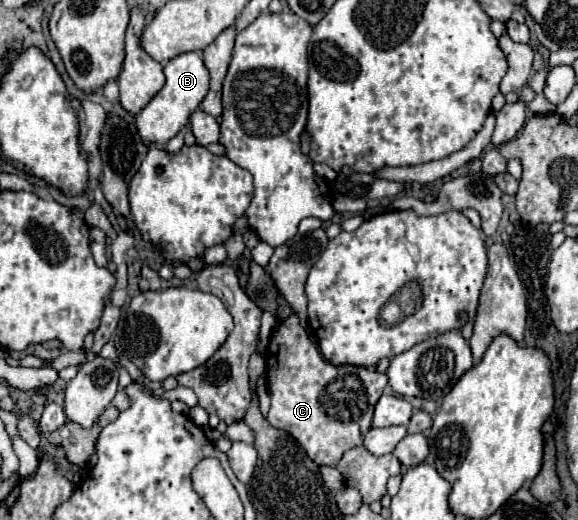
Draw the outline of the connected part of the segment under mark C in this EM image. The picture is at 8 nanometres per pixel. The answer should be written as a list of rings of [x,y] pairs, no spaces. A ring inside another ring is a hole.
[[[295,314],[277,328],[265,362],[265,376],[271,394],[267,420],[275,428],[289,432],[305,448],[311,460],[317,464],[337,466],[337,460],[341,460],[345,450],[363,444],[365,432],[371,428],[373,408],[387,384],[383,372],[349,364],[333,366],[309,340]]]

